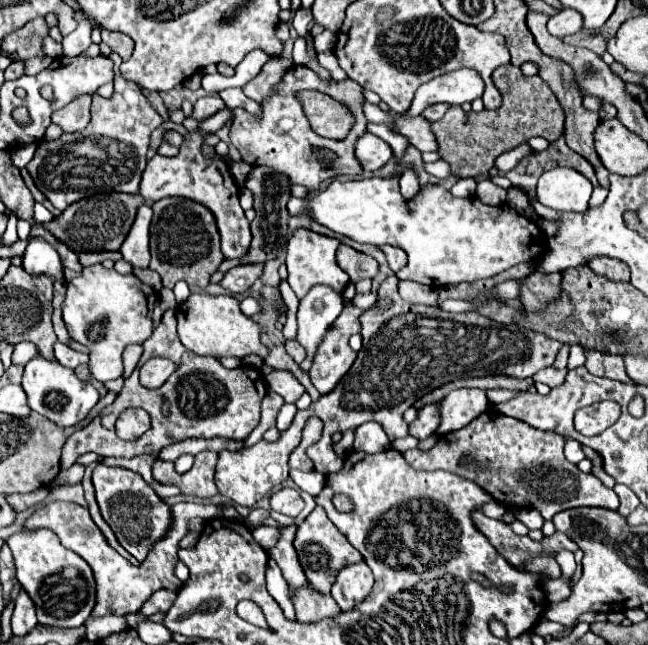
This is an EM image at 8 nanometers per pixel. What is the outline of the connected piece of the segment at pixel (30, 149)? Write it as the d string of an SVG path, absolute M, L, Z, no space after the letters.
M36 143L17 145L10 151L11 160L15 167L21 169L26 167L29 161L33 159L37 149Z

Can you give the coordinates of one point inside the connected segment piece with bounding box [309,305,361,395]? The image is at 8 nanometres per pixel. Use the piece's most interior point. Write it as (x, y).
(334, 357)

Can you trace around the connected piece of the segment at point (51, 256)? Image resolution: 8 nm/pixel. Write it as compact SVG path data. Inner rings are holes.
M33 237L23 255L23 269L31 275L49 275L63 281L63 265L57 251L41 237Z

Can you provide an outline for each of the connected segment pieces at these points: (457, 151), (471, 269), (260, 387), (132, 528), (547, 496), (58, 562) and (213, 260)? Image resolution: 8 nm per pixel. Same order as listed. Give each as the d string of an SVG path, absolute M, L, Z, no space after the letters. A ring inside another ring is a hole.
M509 63L493 71L493 81L503 95L503 105L499 109L465 113L461 107L453 105L443 119L431 125L439 141L437 153L441 159L451 163L453 175L457 177L487 175L501 153L527 143L531 137L545 137L547 141L555 141L563 133L563 109L547 83L539 79L539 75L527 77L519 67Z
M393 173L391 177L369 177L361 181L333 181L323 193L319 193L311 203L305 203L303 199L291 197L287 203L287 209L291 215L297 215L303 211L303 207L309 207L311 215L325 227L333 229L335 233L341 233L345 237L351 237L359 243L377 243L377 245L397 245L401 247L409 263L405 269L399 271L399 279L417 281L429 287L435 287L435 281L439 285L457 285L457 283L473 283L481 279L495 277L497 273L507 271L513 265L519 263L531 263L539 251L539 241L535 237L535 231L539 229L535 221L515 211L511 205L501 203L497 207L481 203L477 197L459 199L453 197L451 191L447 191L441 185L427 183L415 199L403 199L399 193L399 173Z
M167 309L163 313L163 319L159 327L153 331L153 335L143 343L143 357L131 377L125 379L125 385L117 399L105 407L85 429L75 431L61 455L61 469L69 469L77 457L95 451L101 457L123 457L123 459L133 459L141 453L159 457L161 449L185 441L189 437L203 437L203 439L213 439L213 437L223 437L223 439L233 439L233 441L243 441L247 435L257 427L259 417L261 417L261 401L267 393L265 383L261 381L261 371L251 369L251 367L237 367L237 369L225 369L215 357L199 357L187 351L175 331L175 311ZM151 357L165 357L169 361L175 361L179 367L175 373L159 387L159 389L145 389L139 383L139 369L145 361ZM129 407L141 407L149 413L151 417L151 429L139 437L137 441L123 441L115 435L115 421L121 411Z
M97 465L93 471L93 485L95 485L95 497L101 507L103 519L111 525L115 531L119 543L137 559L143 561L149 547L165 535L165 531L171 525L171 509L165 505L153 489L143 481L139 473L133 473L123 467L107 467Z
M489 409L483 415L479 415L477 419L473 419L467 427L439 437L439 441L433 449L429 449L429 451L409 449L403 455L405 455L405 461L413 469L421 469L421 471L443 469L443 471L463 475L463 477L475 481L477 485L481 485L501 505L505 505L505 507L517 505L523 509L537 509L545 519L553 519L555 513L573 509L573 507L605 507L605 509L615 511L619 507L617 493L613 489L607 489L595 475L583 473L583 471L579 471L577 465L569 463L563 455L563 447L565 447L563 435L527 427L527 423L523 423L519 419L511 419L507 415L497 413L495 409Z
M46 528L21 531L11 535L7 545L13 551L17 581L37 605L39 623L51 627L79 627L91 617L95 607L93 571L77 553L65 549L53 531Z
M167 197L153 203L151 223L151 269L157 271L165 287L173 287L177 281L185 281L189 287L207 287L209 277L217 271L225 259L219 249L219 231L211 211L191 199Z

